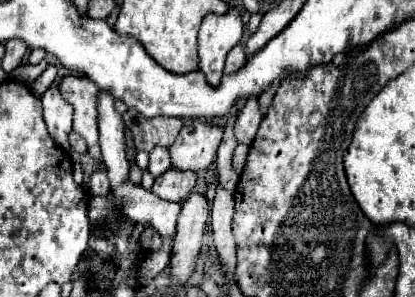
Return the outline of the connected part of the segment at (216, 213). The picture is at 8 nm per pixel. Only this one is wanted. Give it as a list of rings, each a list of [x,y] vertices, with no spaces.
[[[218,185],[216,197],[214,197],[214,203],[210,209],[210,227],[212,227],[216,253],[222,259],[222,265],[226,267],[226,275],[230,275],[230,279],[236,281],[236,277],[234,277],[236,243],[234,243],[234,235],[232,235],[232,215],[234,215],[234,193],[230,193]]]

